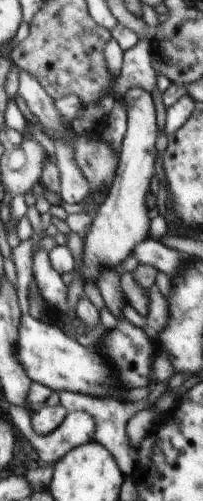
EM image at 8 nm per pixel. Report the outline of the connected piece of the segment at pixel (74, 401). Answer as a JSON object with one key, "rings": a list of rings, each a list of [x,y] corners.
{"rings":[[[68,391],[57,392],[60,397],[60,404],[64,407],[68,413],[74,411],[87,412],[96,422],[96,432],[94,433],[94,441],[99,442],[102,446],[105,446],[121,470],[124,476],[134,477],[136,469],[136,459],[139,457],[137,451],[135,451],[130,445],[126,434],[128,421],[137,414],[137,412],[143,411],[143,408],[152,408],[153,404],[149,400],[139,400],[135,404],[125,404],[125,401],[121,401],[117,397],[98,398],[80,393],[71,393]]]}

